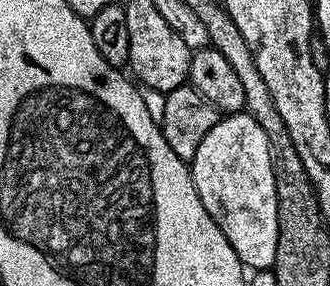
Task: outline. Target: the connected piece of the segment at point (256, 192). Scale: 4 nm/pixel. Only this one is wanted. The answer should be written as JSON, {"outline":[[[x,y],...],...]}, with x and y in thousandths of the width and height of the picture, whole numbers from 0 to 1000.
{"outline":[[[742,388],[667,406],[645,458],[609,486],[609,514],[597,514],[597,542],[585,542],[573,587],[621,738],[670,794],[670,822],[694,836],[694,864],[718,878],[718,906],[752,944],[818,944],[839,906],[839,640],[827,626],[827,570],[815,570],[815,486],[779,416]]]}

